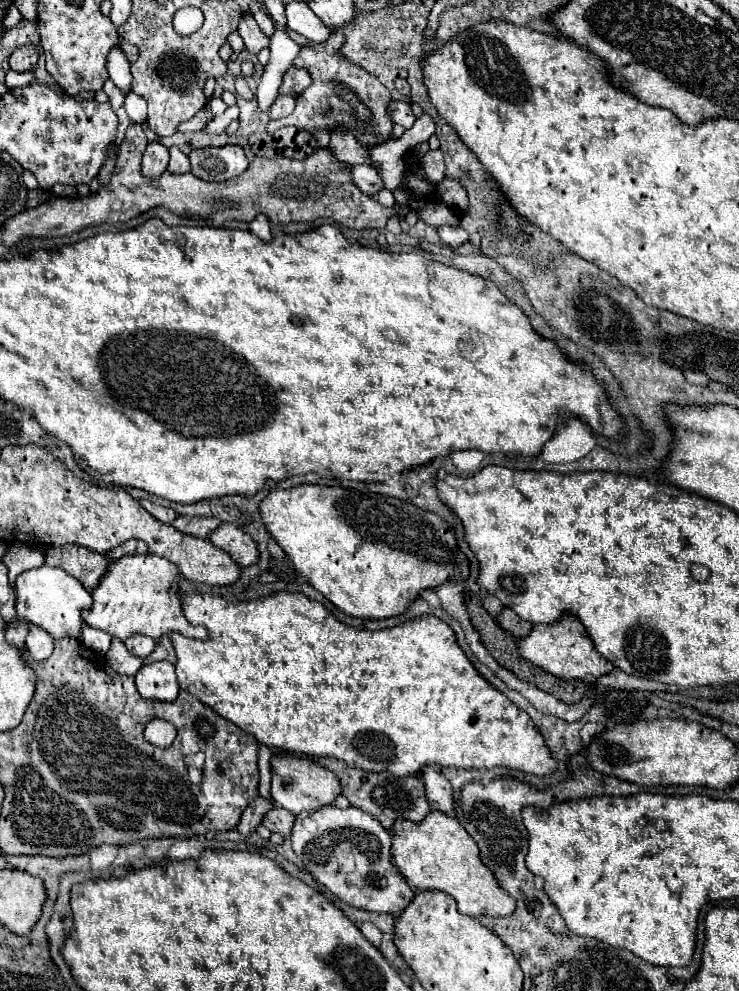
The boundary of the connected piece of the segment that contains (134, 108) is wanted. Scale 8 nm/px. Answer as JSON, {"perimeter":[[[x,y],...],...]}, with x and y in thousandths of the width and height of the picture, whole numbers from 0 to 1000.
{"perimeter":[[[181,93],[171,95],[171,103],[168,103],[168,109],[173,113],[173,117],[179,119],[179,123],[187,123],[192,125],[198,121],[198,101]]]}

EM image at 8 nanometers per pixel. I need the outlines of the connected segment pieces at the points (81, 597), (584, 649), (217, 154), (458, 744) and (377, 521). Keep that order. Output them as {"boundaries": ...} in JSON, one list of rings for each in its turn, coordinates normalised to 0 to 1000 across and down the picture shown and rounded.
{"boundaries":[[[[54,571],[38,577],[30,577],[22,585],[22,618],[27,624],[49,630],[62,636],[73,646],[78,644],[100,644],[108,646],[108,634],[114,630],[111,618],[124,614],[124,601],[116,593],[84,573]]],[[[763,622],[752,630],[731,630],[723,632],[717,642],[704,646],[701,650],[704,660],[717,666],[723,672],[733,674],[736,678],[744,678],[760,686],[774,686],[774,684],[812,684],[820,682],[831,676],[831,670],[820,666],[801,650],[793,634],[788,628],[782,628],[774,622]]],[[[325,147],[276,149],[257,155],[260,174],[281,184],[303,184],[325,178],[336,170],[336,159]]],[[[249,597],[244,605],[249,612],[252,624],[260,630],[279,632],[284,640],[284,648],[257,646],[244,640],[230,642],[241,660],[238,680],[241,680],[246,696],[260,698],[268,706],[273,706],[284,714],[292,714],[298,723],[314,727],[322,735],[346,743],[349,749],[365,755],[395,757],[401,761],[417,761],[417,763],[430,763],[430,765],[447,763],[447,765],[465,767],[471,773],[484,773],[501,779],[528,779],[541,785],[568,781],[568,777],[582,771],[606,773],[606,775],[644,775],[644,777],[682,773],[682,775],[693,775],[693,777],[704,777],[704,779],[725,781],[725,783],[744,783],[752,777],[752,767],[744,755],[739,753],[736,743],[728,739],[728,735],[717,727],[717,723],[706,714],[701,714],[693,706],[687,706],[679,698],[674,698],[655,682],[650,682],[650,678],[633,666],[628,656],[617,650],[617,642],[612,634],[590,622],[576,622],[571,626],[549,628],[536,634],[501,638],[501,636],[479,636],[463,630],[441,616],[438,609],[419,605],[417,601],[401,599],[401,597],[376,597],[371,601],[363,601],[346,607],[330,607],[330,609],[311,609],[303,603],[287,601],[287,599],[254,599],[254,597]]],[[[401,490],[392,494],[368,494],[357,505],[355,505],[355,521],[357,529],[363,529],[363,537],[368,537],[368,543],[384,553],[390,559],[392,567],[398,573],[430,595],[436,597],[452,612],[457,612],[463,618],[471,622],[482,624],[495,624],[495,626],[522,626],[530,622],[544,622],[566,603],[571,595],[579,593],[593,593],[601,587],[620,587],[620,585],[633,585],[636,583],[636,567],[633,563],[622,557],[614,533],[604,529],[604,525],[582,515],[571,515],[560,511],[558,507],[547,507],[530,501],[517,501],[517,498],[503,498],[503,496],[484,496],[484,494],[465,494],[465,492],[441,492],[441,490]]]]}

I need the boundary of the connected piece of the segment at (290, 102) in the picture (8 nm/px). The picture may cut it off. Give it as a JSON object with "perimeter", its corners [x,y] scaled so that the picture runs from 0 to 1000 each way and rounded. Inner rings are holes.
{"perimeter":[[[376,97],[373,99],[373,103],[368,105],[368,109],[365,109],[365,119],[368,121],[373,121],[373,119],[384,119],[384,117],[390,117],[392,113],[395,113],[395,109],[398,109],[398,97]]]}

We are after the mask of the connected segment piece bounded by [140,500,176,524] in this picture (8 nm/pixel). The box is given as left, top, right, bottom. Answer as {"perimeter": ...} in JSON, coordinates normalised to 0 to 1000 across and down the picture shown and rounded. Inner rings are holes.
{"perimeter":[[[189,505],[189,509],[192,509],[192,513],[198,513],[198,515],[200,515],[211,525],[217,525],[217,527],[227,527],[227,529],[233,529],[235,523],[238,523],[238,517],[235,517],[233,513],[208,509],[206,505]]]}

